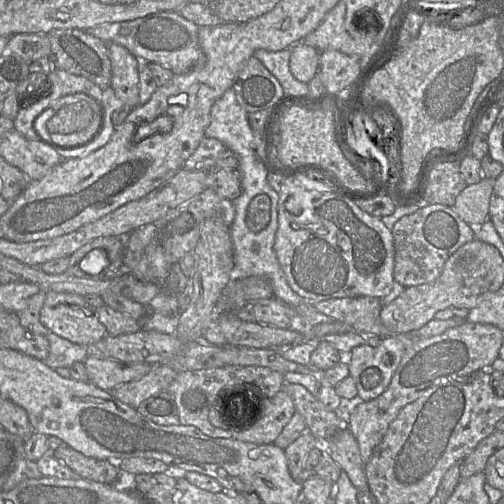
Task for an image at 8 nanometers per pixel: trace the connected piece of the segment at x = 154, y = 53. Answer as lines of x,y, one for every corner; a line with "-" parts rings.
157,12
131,21
103,23
86,31
105,43
117,43
128,49
137,59
157,63
174,74
192,69
201,58
199,29
195,23
177,12

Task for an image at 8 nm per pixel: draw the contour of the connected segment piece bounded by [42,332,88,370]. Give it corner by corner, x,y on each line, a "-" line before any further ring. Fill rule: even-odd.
49,332
46,337
50,344
50,351
42,362
53,370
70,368
75,362
84,362
88,357
86,346
75,344
53,332

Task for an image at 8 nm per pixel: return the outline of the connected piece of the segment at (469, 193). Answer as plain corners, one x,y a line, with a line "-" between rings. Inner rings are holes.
482,177
482,179
475,184
466,185
466,187
456,197
452,209
458,216
469,225
481,225
489,218
489,203
493,191
494,180

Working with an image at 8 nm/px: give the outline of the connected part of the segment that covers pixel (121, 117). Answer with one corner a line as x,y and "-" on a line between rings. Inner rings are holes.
110,86
103,89
102,103
104,106
104,129
97,139
90,144
72,150
56,149
64,159
82,158
105,146
117,128
125,121
132,110
125,104

